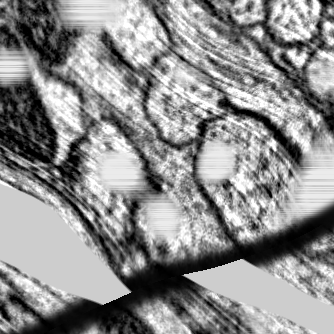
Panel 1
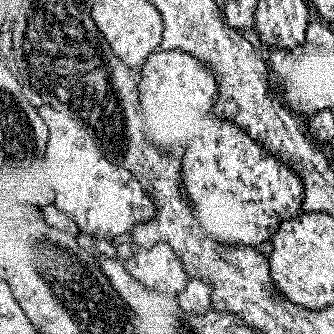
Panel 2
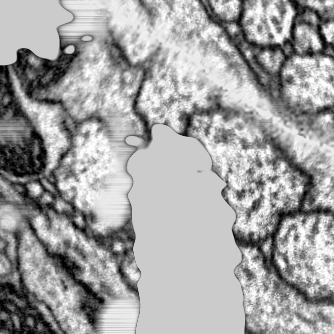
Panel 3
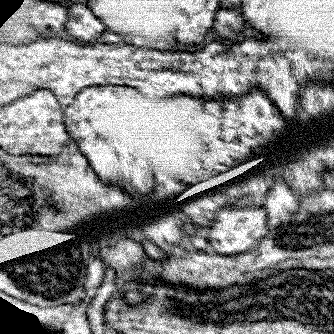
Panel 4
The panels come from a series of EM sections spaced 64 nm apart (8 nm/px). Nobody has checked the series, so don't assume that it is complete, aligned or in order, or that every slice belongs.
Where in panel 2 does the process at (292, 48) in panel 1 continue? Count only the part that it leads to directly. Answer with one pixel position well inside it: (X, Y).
(283, 62)

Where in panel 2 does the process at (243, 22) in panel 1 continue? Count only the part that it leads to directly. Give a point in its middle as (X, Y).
(239, 11)

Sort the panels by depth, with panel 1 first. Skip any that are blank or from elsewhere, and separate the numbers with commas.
1, 3, 4, 2

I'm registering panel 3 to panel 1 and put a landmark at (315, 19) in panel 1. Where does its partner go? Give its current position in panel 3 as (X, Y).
(288, 24)

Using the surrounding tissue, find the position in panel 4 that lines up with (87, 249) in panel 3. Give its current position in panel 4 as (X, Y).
(176, 269)

